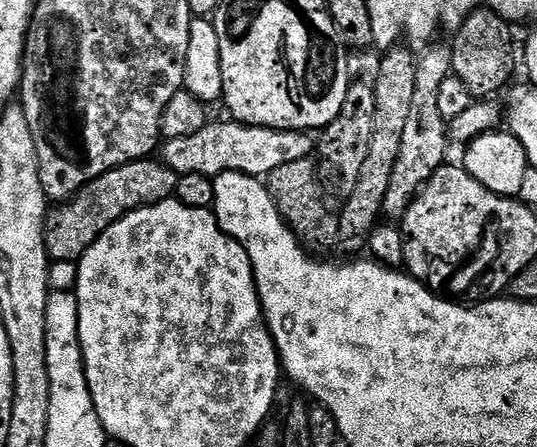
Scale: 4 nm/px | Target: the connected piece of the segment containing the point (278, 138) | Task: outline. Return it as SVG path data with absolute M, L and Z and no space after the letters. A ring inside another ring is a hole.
M231 119L215 121L204 125L198 135L165 140L158 153L159 160L179 175L197 173L215 179L223 173L244 173L248 177L264 179L270 171L286 163L309 160L318 149L317 138L308 131L262 129L257 125L242 125Z

